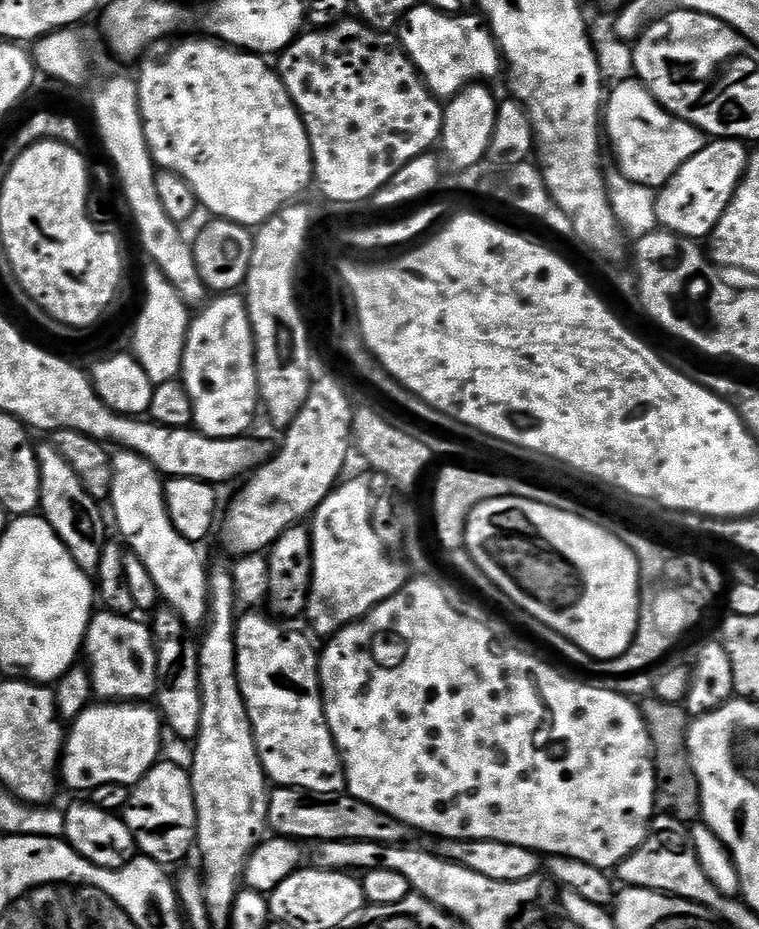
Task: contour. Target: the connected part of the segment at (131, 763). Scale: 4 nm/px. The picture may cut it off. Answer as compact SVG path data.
M96 702L82 710L76 720L71 721L64 741L64 754L59 775L62 784L76 792L92 792L95 788L108 788L111 784L135 786L161 759L160 739L166 736L162 717L148 702Z

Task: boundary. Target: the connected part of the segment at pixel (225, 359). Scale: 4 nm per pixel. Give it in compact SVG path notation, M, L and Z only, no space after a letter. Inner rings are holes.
M220 294L209 299L194 316L188 326L188 337L184 343L184 357L180 363L182 383L190 394L194 406L192 424L197 432L210 439L234 439L249 431L256 408L261 407L258 370L256 369L256 339L248 313L248 302L240 294Z

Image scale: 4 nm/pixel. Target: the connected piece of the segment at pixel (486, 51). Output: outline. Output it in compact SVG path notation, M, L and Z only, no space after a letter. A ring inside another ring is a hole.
M423 4L406 13L398 25L398 39L404 48L404 53L412 60L420 75L424 77L424 84L428 91L441 101L447 102L457 96L464 88L477 82L492 82L496 75L502 72L502 57L496 38L492 35L491 28L479 15L464 16L451 12L439 12Z

